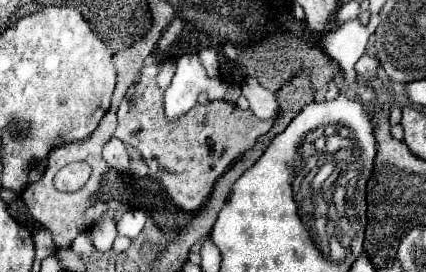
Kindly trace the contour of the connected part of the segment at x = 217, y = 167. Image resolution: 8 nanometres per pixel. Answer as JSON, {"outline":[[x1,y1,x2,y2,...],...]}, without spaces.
{"outline":[[145,65,139,81,127,91,121,107,119,107,119,125,115,131,115,137,121,139,127,145,133,145,145,159,145,163,149,165,149,175,153,179,157,179,169,193,169,197,183,209,183,211,197,211,209,197,209,193,213,191,215,181,229,169,229,165,241,157,247,149,251,149,257,141,257,137,265,135,271,125,271,121,259,121,257,125,257,117,251,111,243,111,239,109,235,103,227,103,227,101,207,101,207,105,199,105,193,107,187,115,183,115,179,119,177,125,171,125,165,119,165,111,163,111,163,89,157,87,155,83,155,75,157,75,157,65]]}

